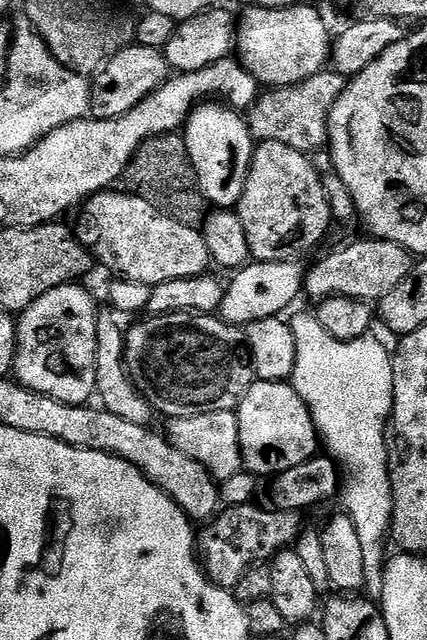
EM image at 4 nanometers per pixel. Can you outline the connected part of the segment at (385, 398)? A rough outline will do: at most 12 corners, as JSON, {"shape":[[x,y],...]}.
{"shape":[[291,320],[290,380],[342,472],[379,597],[392,530],[393,352]]}

